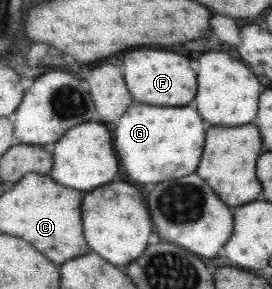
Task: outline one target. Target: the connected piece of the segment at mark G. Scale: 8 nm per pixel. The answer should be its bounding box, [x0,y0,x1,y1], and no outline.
[112,104,210,184]

